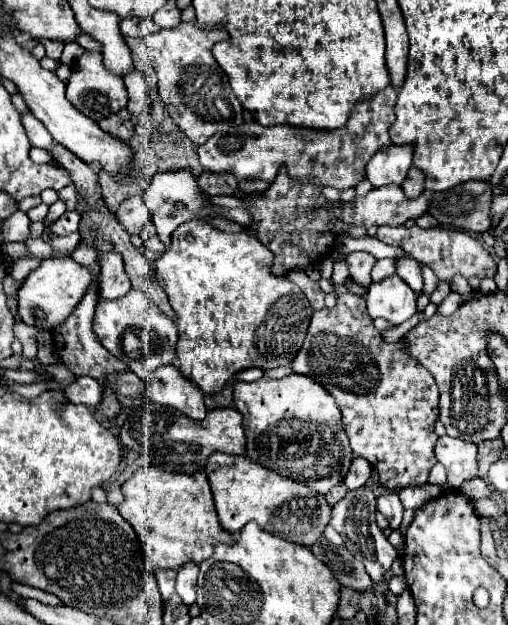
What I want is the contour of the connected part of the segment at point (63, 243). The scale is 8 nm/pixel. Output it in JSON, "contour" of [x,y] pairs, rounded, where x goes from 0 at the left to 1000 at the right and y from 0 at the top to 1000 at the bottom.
{"contour":[[[134,373],[134,376],[126,376],[126,379],[102,382],[98,392],[102,392],[114,405],[122,405],[122,411],[134,411],[134,408],[150,398],[154,386],[157,386],[157,373]]]}

